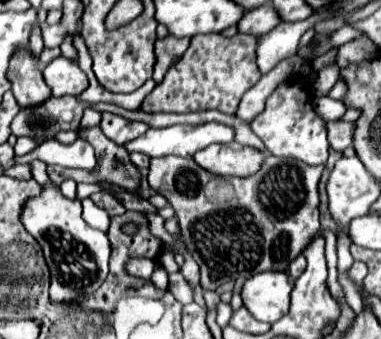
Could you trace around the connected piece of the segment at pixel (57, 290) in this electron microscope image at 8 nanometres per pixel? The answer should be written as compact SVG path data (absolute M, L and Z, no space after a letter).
M32 160L32 178L42 186L42 194L32 198L24 206L24 226L42 246L46 264L50 268L50 300L52 302L76 302L96 292L108 276L110 242L100 230L88 226L82 218L80 200L70 200L60 194L60 188L52 186L46 178L46 162Z

